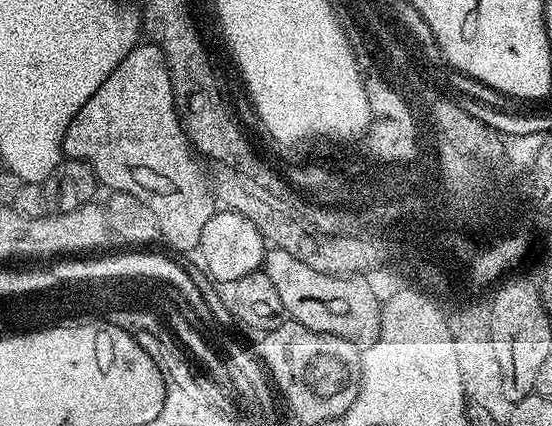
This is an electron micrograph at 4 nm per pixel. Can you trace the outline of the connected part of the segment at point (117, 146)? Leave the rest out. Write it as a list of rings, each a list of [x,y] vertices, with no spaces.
[[[139,44],[116,64],[116,68],[92,92],[92,96],[76,112],[72,124],[64,132],[62,152],[67,159],[87,162],[103,187],[114,192],[130,194],[145,205],[154,216],[157,233],[174,250],[197,251],[200,232],[204,224],[216,213],[216,199],[212,193],[211,179],[202,171],[196,151],[182,126],[174,92],[168,92],[169,68],[166,67],[162,49],[155,44]]]

